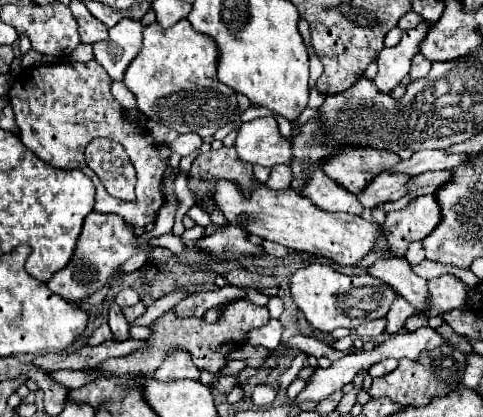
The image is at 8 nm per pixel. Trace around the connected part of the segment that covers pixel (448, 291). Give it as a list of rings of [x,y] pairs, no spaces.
[[[451,274],[431,280],[429,292],[431,292],[431,298],[429,298],[429,308],[425,310],[427,316],[439,316],[441,312],[463,306],[463,296],[465,296],[463,282],[459,282]]]

